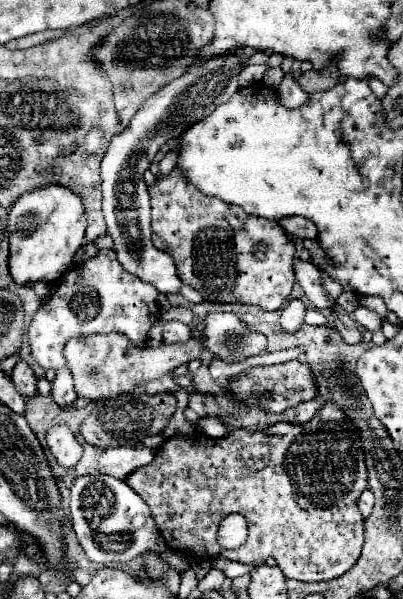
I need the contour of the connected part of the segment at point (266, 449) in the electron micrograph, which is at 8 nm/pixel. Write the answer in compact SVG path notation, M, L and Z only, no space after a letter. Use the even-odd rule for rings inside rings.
M326 402L316 416L306 422L306 424L290 424L290 422L280 422L276 424L276 428L268 428L268 430L256 430L256 432L248 432L246 428L236 428L230 434L226 434L224 438L208 438L204 434L198 434L194 438L168 438L154 454L154 460L142 468L138 468L136 472L132 472L128 476L128 486L150 506L152 510L152 518L156 520L160 532L164 534L170 550L174 552L182 552L190 562L200 562L200 560L208 560L214 556L222 556L234 562L254 562L254 564L262 564L266 562L268 556L278 558L278 566L282 568L286 578L294 578L294 580L302 580L302 582L322 582L322 580L332 580L332 578L340 578L342 574L346 574L360 558L362 552L362 544L364 544L364 518L358 512L358 496L366 490L368 486L368 470L364 464L364 450L362 450L362 442L360 442L360 432L354 426L354 422L346 416L346 412L342 408L338 408L338 404L334 402ZM228 514L242 514L246 518L248 524L248 538L246 538L246 546L240 546L238 550L226 550L218 544L216 540L216 532L218 526L222 522L222 518L226 518Z

